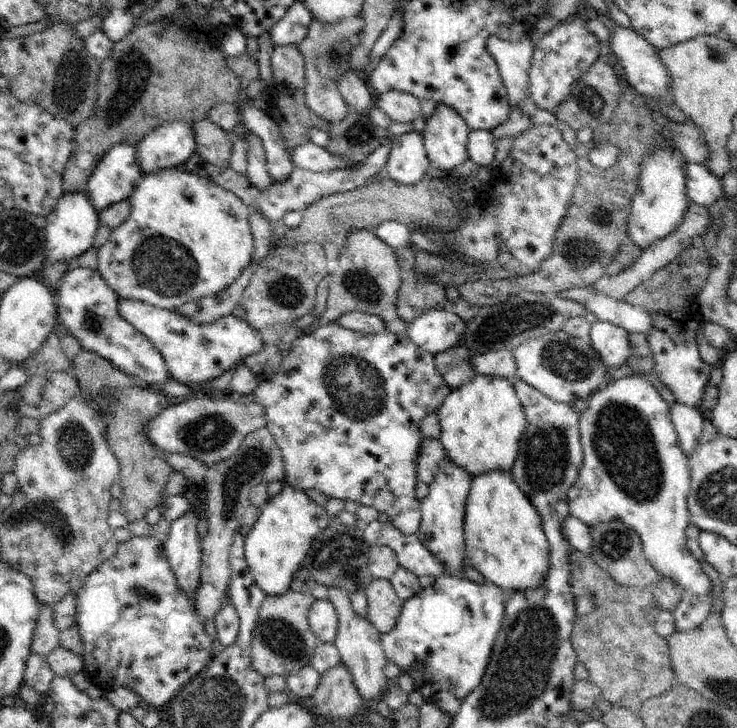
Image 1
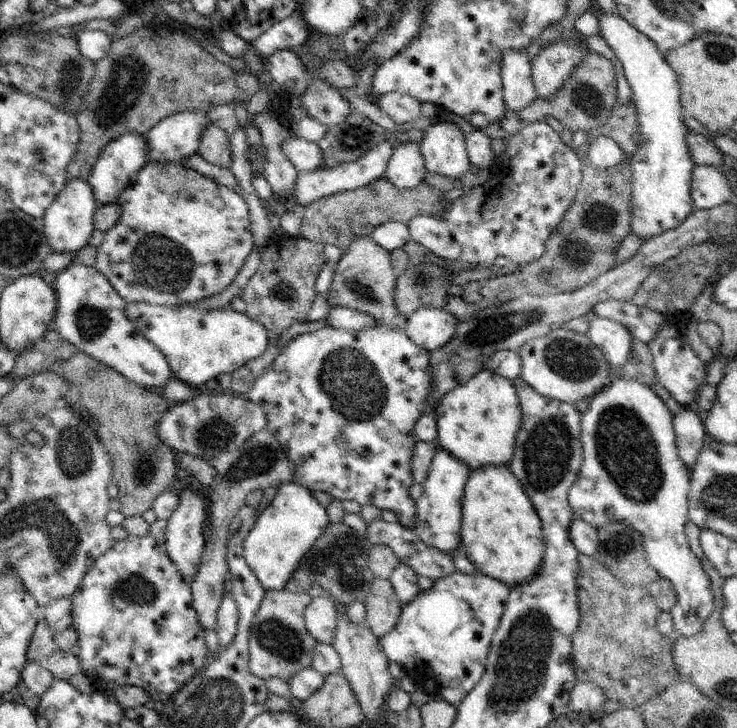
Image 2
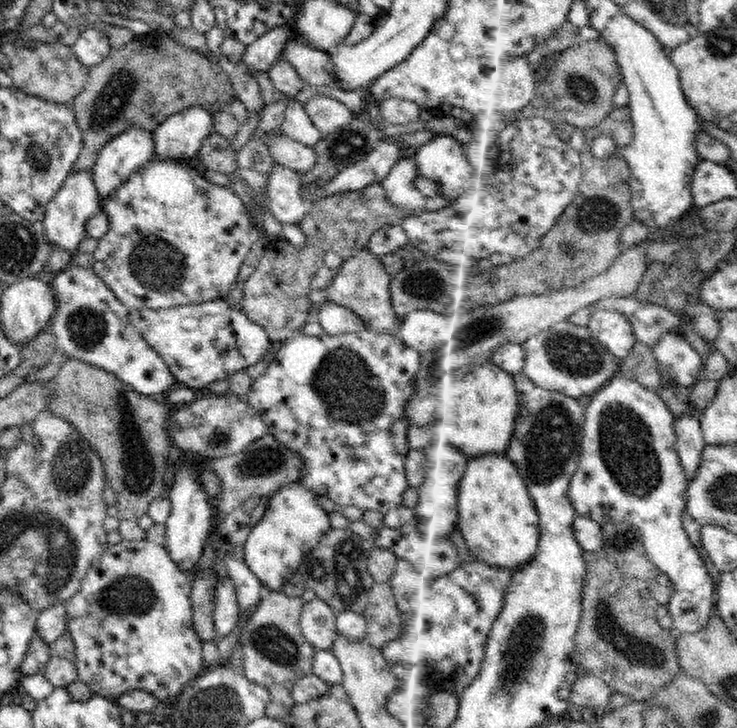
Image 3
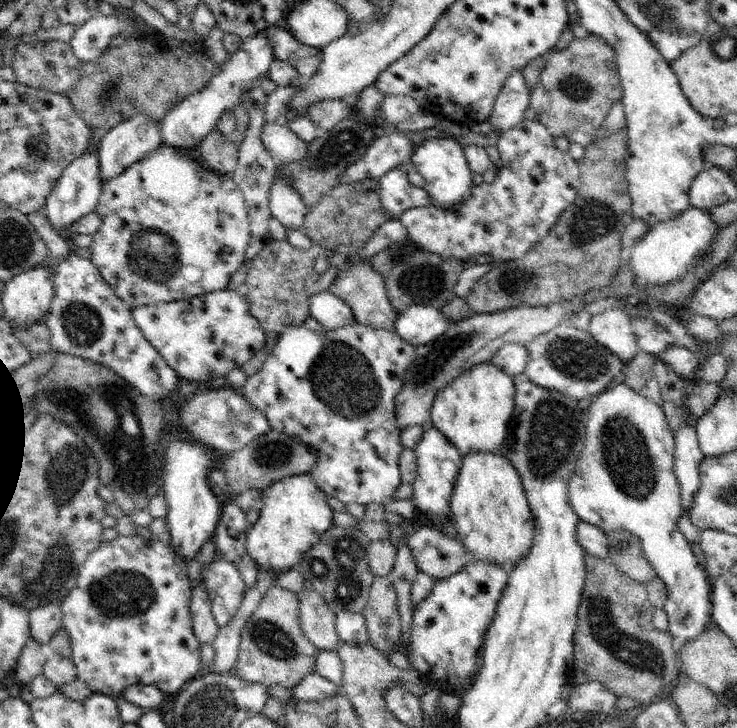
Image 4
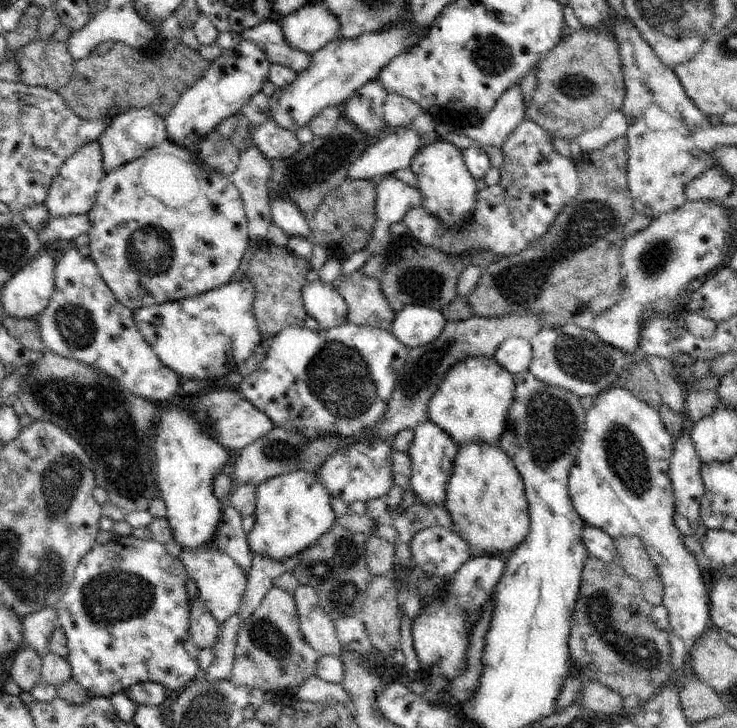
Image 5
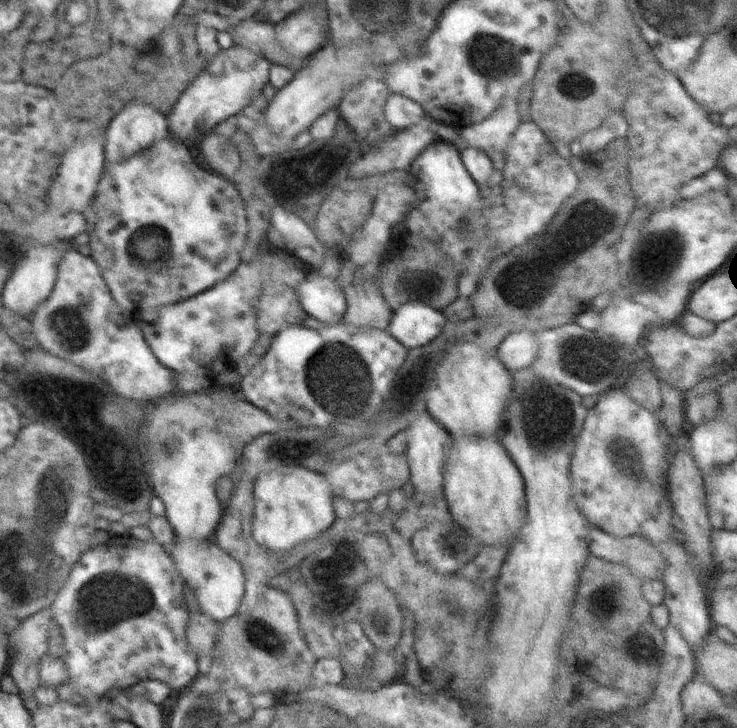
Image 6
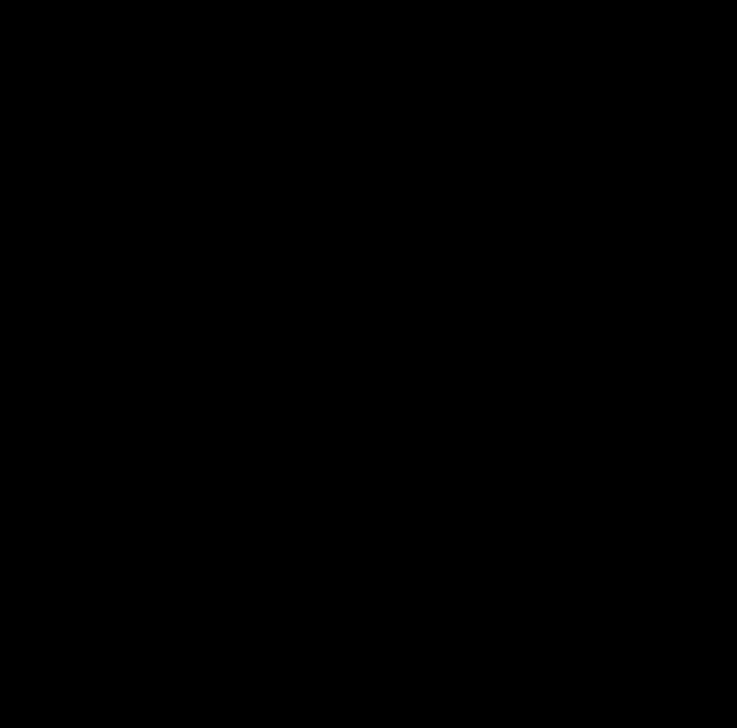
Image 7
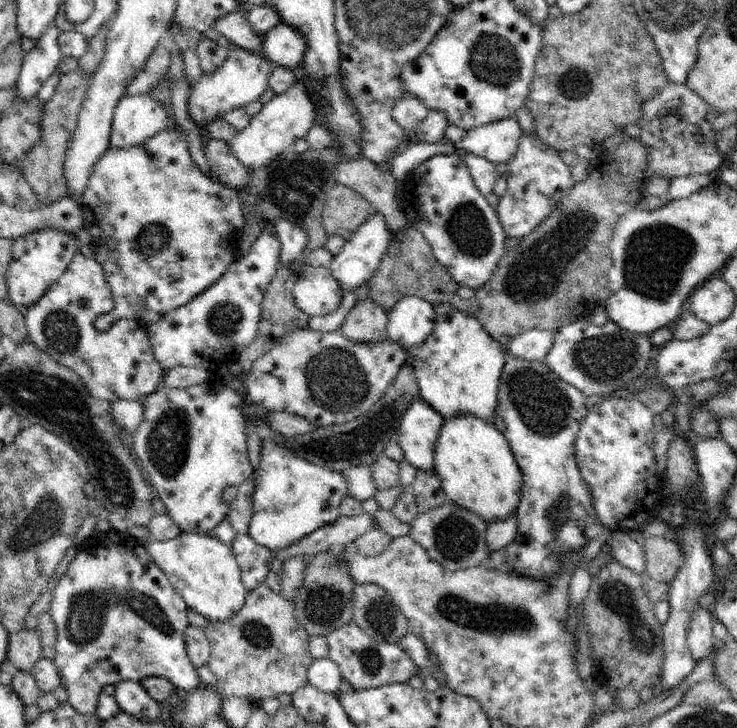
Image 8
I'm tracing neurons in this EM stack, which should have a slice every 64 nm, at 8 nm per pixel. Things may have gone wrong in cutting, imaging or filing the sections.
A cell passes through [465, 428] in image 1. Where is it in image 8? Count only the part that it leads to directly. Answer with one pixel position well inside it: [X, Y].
[459, 369]

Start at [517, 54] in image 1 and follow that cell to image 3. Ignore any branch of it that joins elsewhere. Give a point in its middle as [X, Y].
[518, 83]

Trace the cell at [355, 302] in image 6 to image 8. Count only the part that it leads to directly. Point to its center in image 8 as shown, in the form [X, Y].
[366, 323]

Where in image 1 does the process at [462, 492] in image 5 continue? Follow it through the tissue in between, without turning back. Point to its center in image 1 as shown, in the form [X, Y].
[505, 540]

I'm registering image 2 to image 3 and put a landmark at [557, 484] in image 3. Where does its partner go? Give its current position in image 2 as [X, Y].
[556, 489]

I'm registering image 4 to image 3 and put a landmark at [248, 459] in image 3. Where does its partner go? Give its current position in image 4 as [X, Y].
[249, 454]

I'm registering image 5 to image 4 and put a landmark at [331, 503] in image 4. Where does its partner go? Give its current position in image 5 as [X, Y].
[331, 503]

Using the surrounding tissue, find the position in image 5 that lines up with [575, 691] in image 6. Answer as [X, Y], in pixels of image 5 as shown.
[575, 691]

